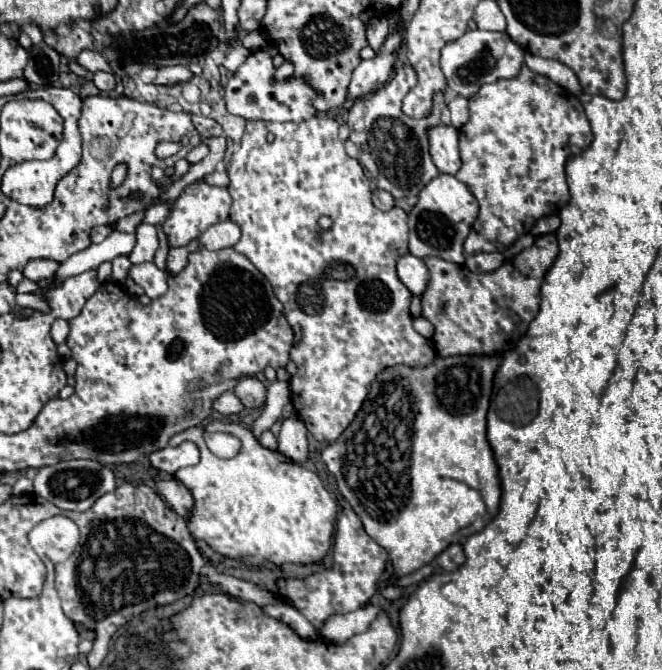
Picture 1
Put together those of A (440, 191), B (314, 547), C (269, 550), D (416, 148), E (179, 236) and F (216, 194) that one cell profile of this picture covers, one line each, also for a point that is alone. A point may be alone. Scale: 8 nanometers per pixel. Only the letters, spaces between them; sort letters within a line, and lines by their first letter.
A
B C
D
E F

